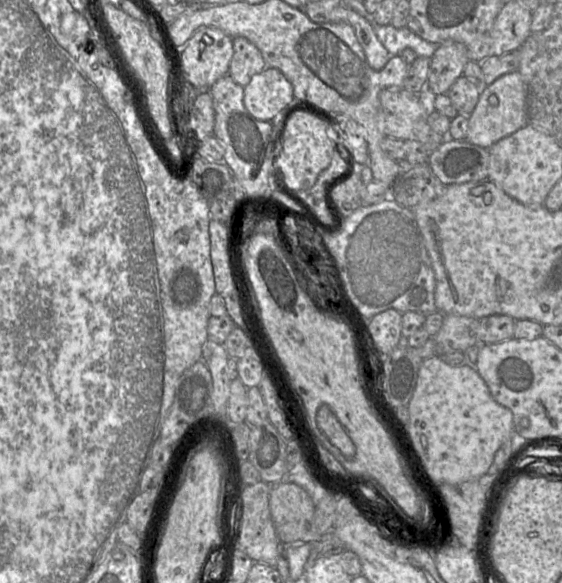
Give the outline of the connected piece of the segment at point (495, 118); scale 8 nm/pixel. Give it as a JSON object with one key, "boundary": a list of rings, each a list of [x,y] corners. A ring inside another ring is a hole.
{"boundary":[[[517,71],[511,72],[484,86],[475,109],[467,119],[468,132],[465,140],[487,149],[526,126],[529,123],[526,86],[521,74]]]}

